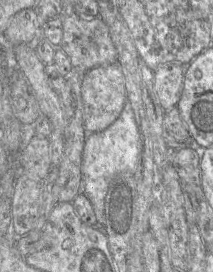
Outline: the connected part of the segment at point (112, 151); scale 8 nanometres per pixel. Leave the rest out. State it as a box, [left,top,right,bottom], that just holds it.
[82,100,143,226]

